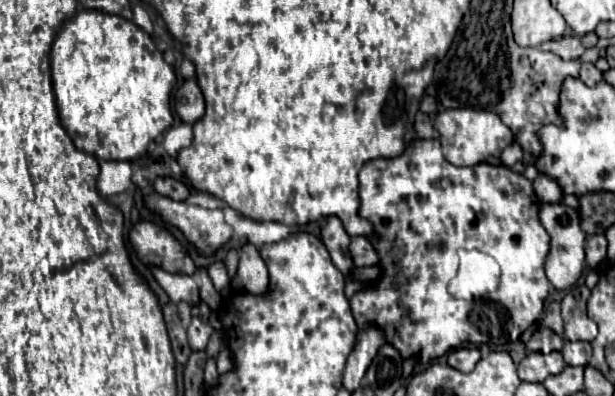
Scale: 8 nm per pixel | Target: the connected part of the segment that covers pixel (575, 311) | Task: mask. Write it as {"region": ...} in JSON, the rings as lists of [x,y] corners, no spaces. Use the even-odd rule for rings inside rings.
{"region":[[[586,285],[572,287],[562,299],[564,317],[564,339],[568,341],[594,341],[598,335],[596,323],[586,313],[590,289]]]}

